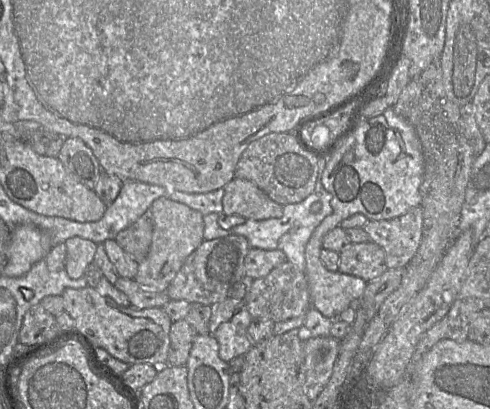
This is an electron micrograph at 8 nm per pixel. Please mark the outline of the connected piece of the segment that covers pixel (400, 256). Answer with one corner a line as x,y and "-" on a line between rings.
417,206
393,219
369,220
363,229
384,249
387,269
406,268
420,246
423,222
422,207

